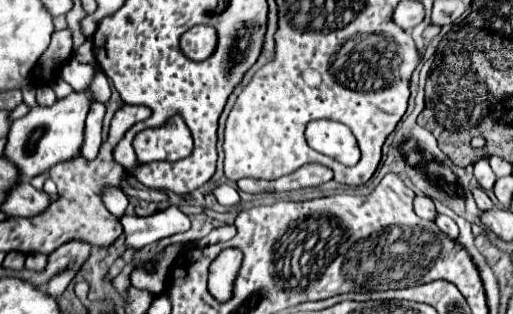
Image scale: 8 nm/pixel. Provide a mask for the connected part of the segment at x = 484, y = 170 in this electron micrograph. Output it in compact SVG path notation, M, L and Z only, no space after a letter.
M481 159L481 161L475 163L475 179L479 181L479 185L481 185L485 191L493 189L497 177L495 177L495 173L493 173L493 169L491 169L491 165L489 165L487 159Z

